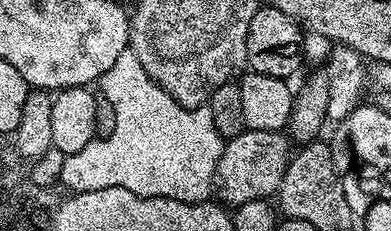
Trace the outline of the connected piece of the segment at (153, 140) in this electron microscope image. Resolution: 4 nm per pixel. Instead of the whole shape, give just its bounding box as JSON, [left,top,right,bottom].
[59,50,226,204]

